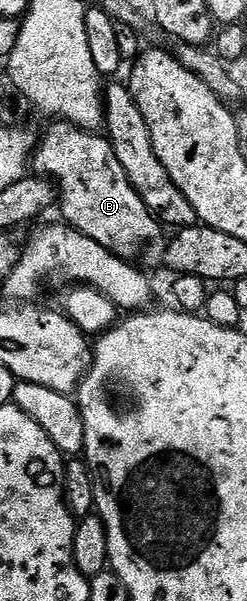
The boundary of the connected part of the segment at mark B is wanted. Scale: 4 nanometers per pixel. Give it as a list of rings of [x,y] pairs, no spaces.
[[[68,122],[50,124],[53,125],[49,128],[49,140],[43,141],[42,144],[40,141],[39,147],[32,153],[31,168],[36,175],[47,176],[56,183],[62,216],[60,219],[79,234],[99,242],[99,246],[122,258],[133,258],[140,248],[155,243],[161,236],[163,225],[156,216],[151,214],[151,210],[147,210],[135,186],[131,186],[119,158],[115,158],[115,150],[108,139],[96,131],[76,128],[74,124]]]

